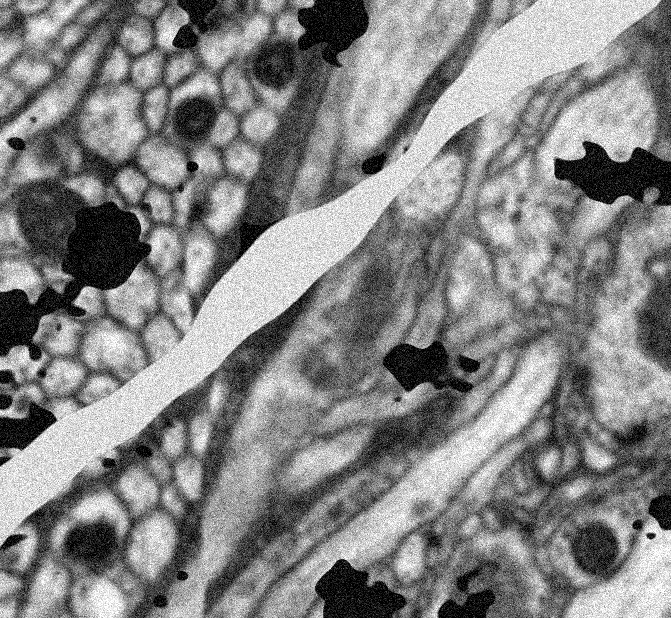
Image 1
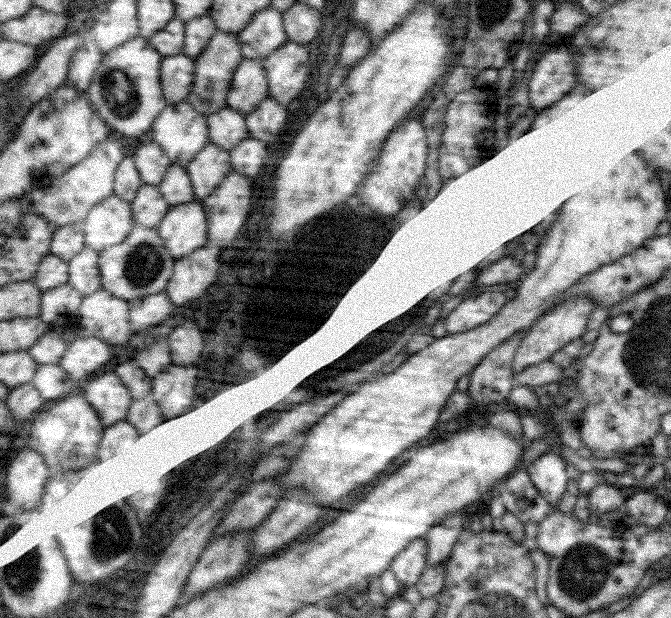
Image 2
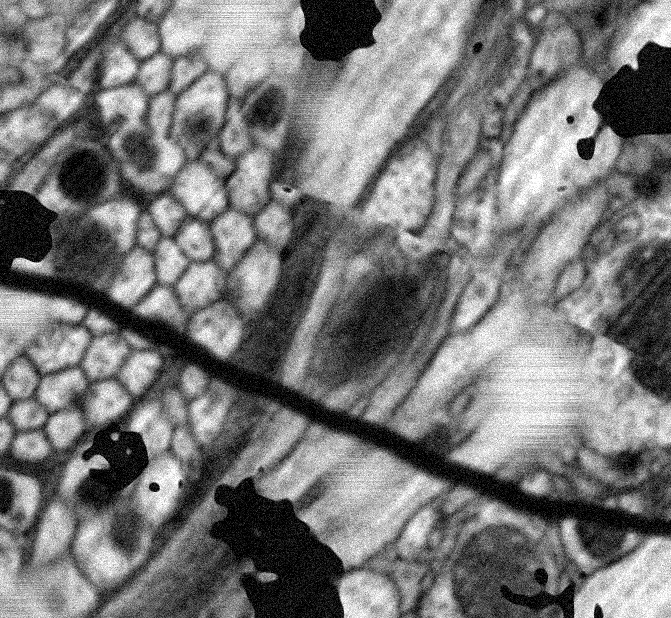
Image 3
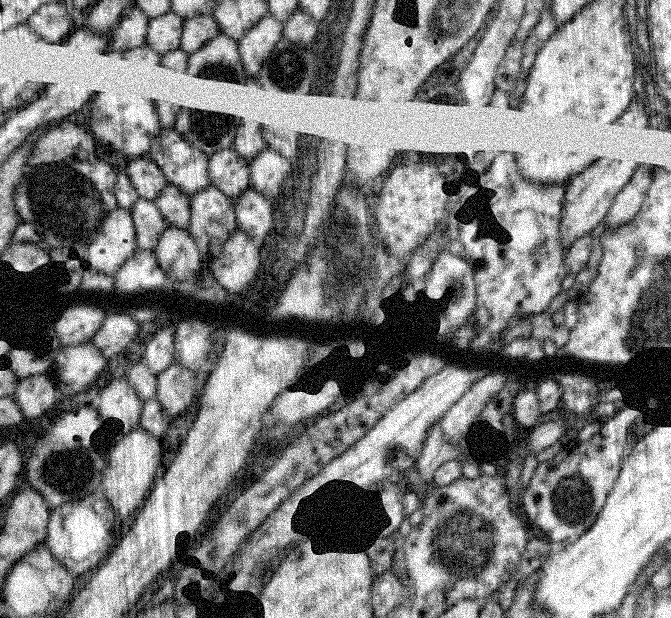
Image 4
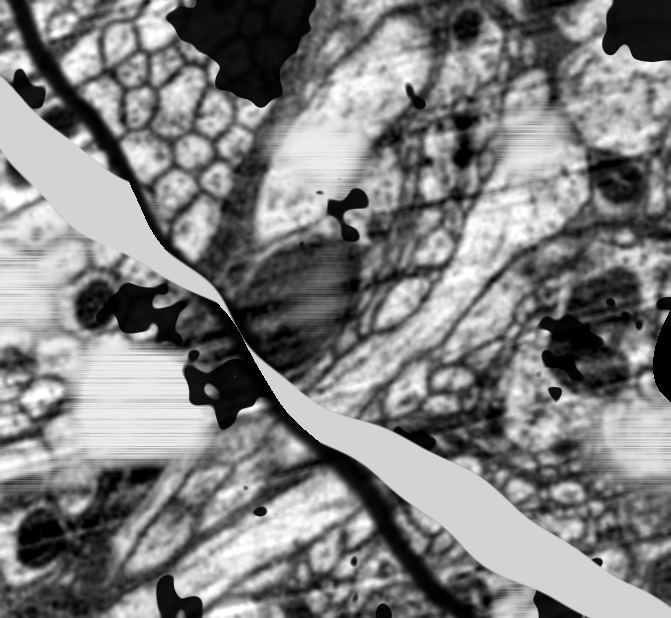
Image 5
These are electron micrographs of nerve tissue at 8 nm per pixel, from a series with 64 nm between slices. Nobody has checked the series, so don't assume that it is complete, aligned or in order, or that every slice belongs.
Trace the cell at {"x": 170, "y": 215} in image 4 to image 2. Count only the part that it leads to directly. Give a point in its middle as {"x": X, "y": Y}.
{"x": 177, "y": 187}

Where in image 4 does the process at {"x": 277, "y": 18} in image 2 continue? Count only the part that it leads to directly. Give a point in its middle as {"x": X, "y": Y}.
{"x": 257, "y": 46}

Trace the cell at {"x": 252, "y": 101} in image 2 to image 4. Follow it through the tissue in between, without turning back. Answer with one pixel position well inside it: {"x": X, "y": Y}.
{"x": 250, "y": 142}

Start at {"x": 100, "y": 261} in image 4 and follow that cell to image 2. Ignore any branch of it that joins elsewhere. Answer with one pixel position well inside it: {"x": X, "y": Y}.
{"x": 111, "y": 222}

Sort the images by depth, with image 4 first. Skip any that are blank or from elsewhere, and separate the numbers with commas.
4, 1, 3, 5, 2

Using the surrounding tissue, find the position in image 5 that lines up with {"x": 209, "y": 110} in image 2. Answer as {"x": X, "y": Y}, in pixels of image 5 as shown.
{"x": 175, "y": 132}

